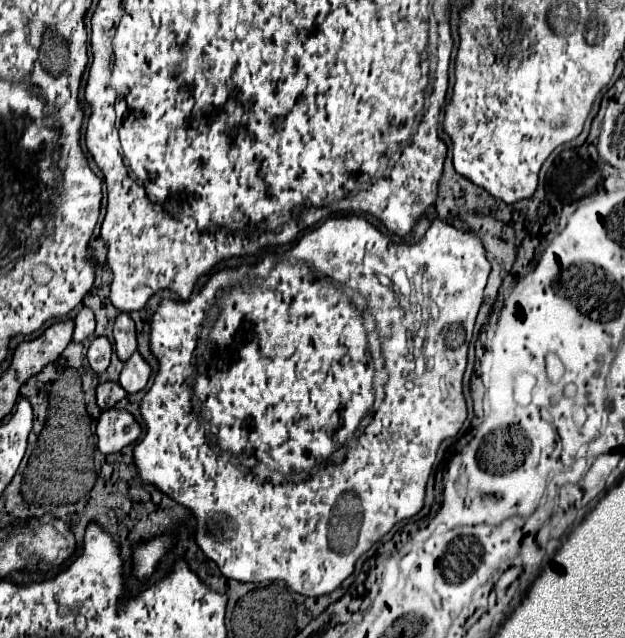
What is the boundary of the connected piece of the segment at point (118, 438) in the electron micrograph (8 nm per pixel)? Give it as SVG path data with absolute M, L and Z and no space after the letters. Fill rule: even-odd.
M109 409L101 413L97 421L97 449L101 453L119 453L125 445L131 445L141 435L139 423L127 411Z

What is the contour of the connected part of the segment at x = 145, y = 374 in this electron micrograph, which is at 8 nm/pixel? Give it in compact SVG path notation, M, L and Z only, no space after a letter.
M133 353L125 365L123 365L123 371L119 375L119 385L127 391L127 393L137 393L141 391L147 381L149 381L149 375L151 375L151 367L143 361L143 357L139 353Z

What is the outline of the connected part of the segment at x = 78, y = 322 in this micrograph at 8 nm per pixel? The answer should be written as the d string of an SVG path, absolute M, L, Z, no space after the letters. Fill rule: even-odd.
M83 307L83 309L75 315L73 321L75 321L75 331L73 331L71 341L73 341L73 343L83 343L83 341L91 339L93 331L95 331L95 315L93 315L93 311L89 311L89 309Z

